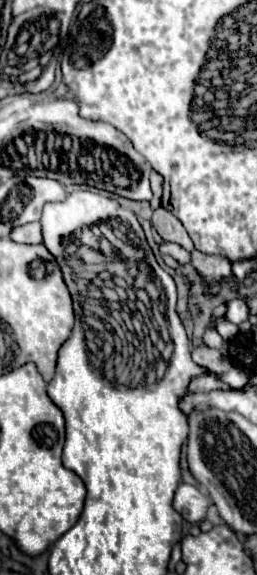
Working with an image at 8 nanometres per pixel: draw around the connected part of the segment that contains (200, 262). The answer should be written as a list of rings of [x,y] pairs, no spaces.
[[[195,249],[191,263],[205,277],[211,293],[217,293],[221,289],[221,281],[229,279],[229,275],[231,275],[231,267],[229,267],[231,263],[227,257],[221,257],[221,255],[205,255]]]

